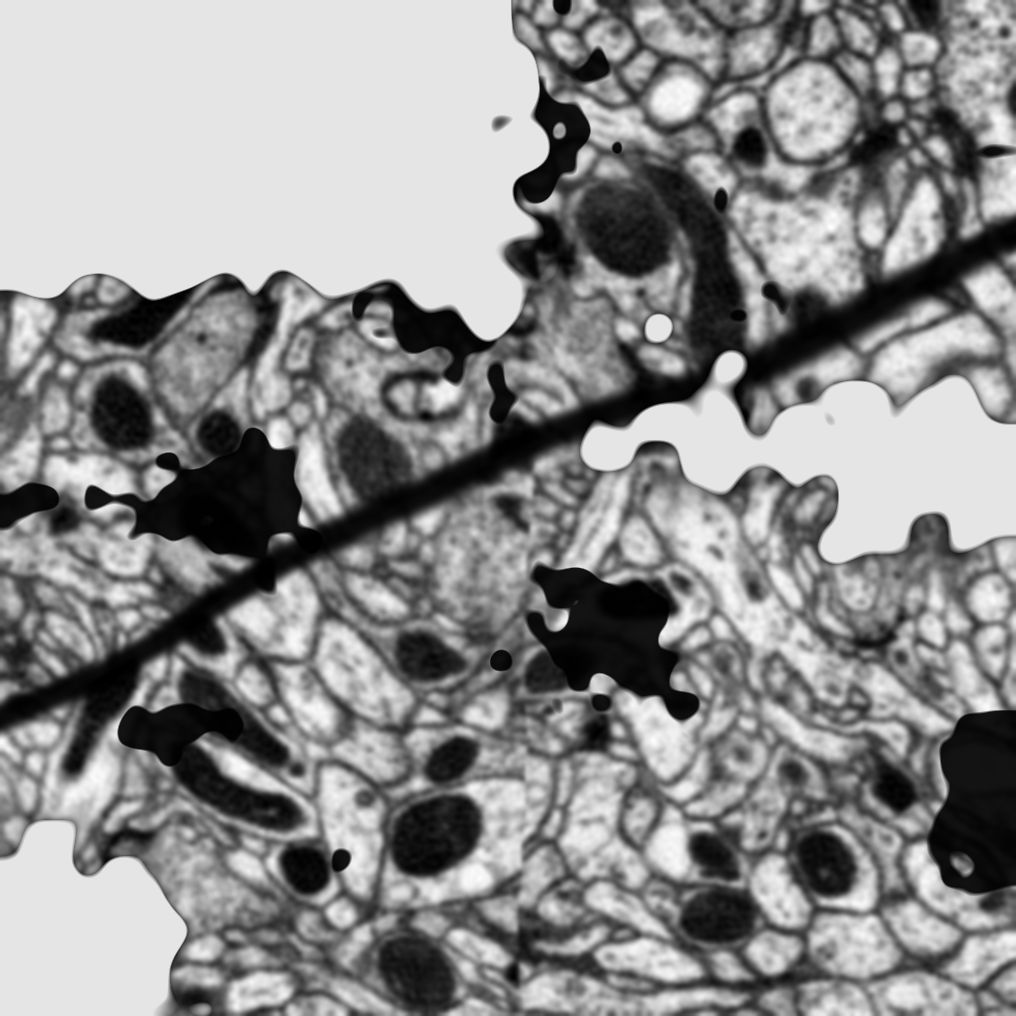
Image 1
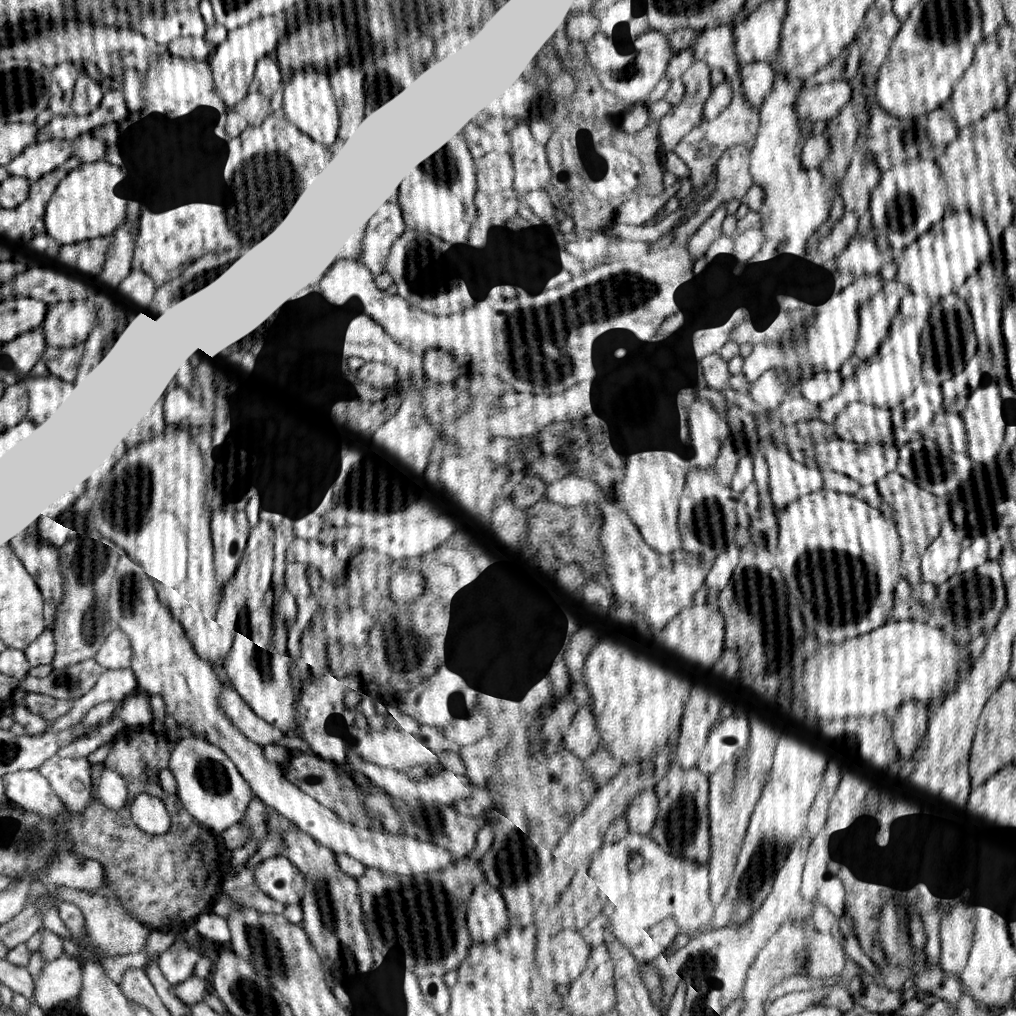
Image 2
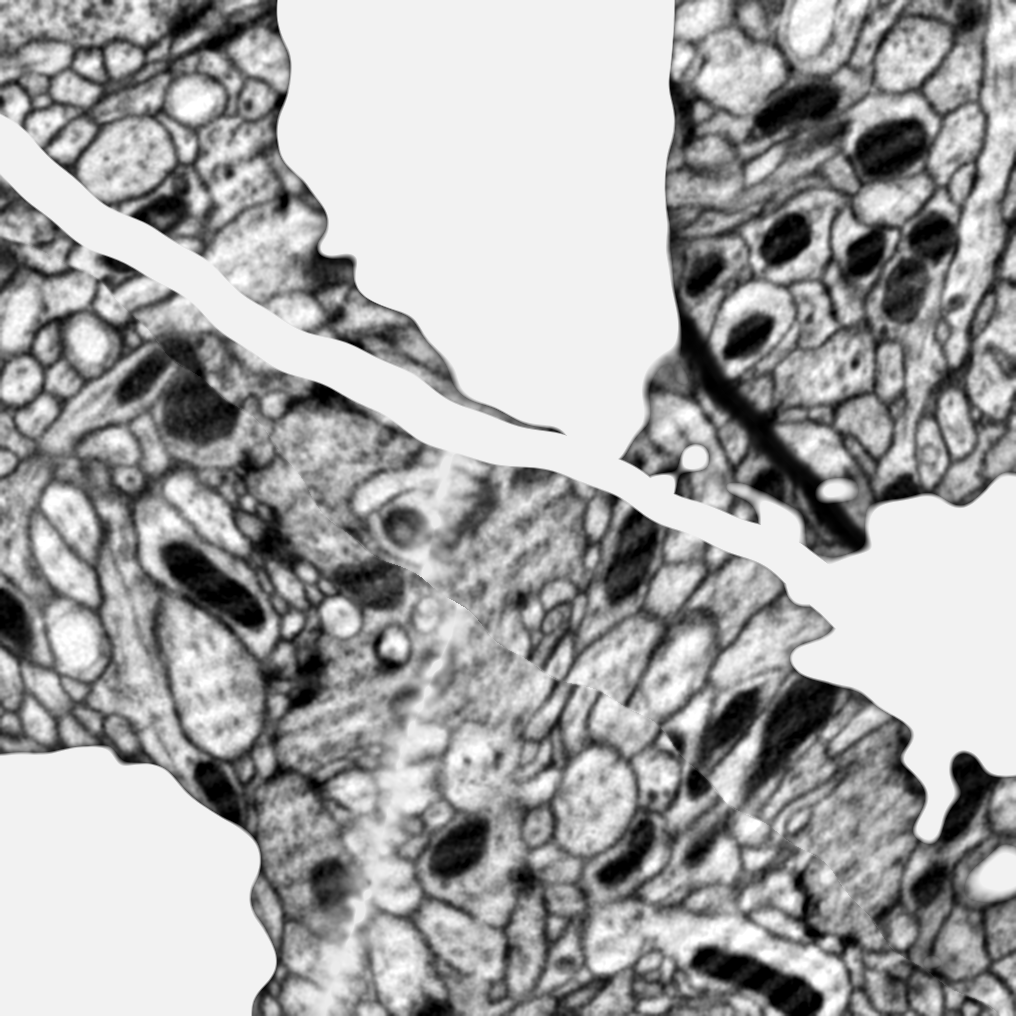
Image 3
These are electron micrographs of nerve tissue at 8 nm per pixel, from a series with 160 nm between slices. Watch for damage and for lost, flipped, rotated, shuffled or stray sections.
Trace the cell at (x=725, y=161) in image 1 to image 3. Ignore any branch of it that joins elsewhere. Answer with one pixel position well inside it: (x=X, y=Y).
(x=140, y=292)

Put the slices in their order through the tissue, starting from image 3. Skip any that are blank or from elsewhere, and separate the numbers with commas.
3, 1, 2

